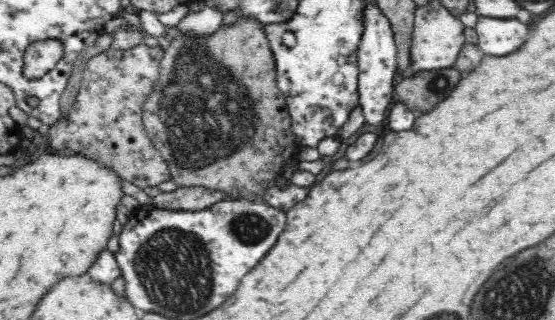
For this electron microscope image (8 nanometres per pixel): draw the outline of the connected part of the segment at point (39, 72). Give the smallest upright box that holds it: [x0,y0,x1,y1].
[25,40,64,79]

